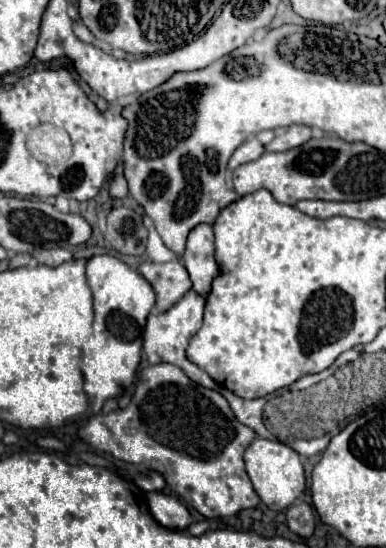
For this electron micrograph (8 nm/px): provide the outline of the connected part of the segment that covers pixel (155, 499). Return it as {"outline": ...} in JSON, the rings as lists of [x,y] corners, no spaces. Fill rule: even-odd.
{"outline":[[[149,492],[147,502],[153,518],[161,526],[169,530],[185,530],[191,524],[191,514],[179,498],[161,492]]]}

